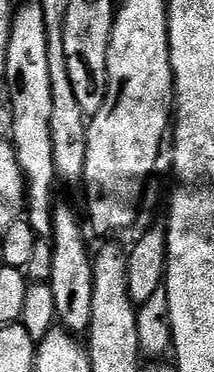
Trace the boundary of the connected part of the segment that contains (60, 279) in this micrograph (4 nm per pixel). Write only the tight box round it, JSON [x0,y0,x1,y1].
[47,204,93,335]

